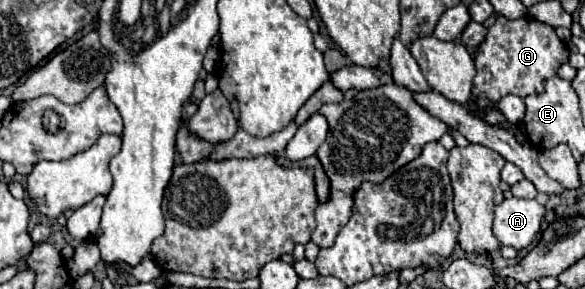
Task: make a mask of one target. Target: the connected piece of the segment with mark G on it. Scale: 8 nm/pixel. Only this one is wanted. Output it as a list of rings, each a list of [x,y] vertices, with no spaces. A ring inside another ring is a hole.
[[[498,16],[496,22],[488,28],[486,40],[478,46],[474,56],[476,76],[472,96],[482,96],[498,102],[506,94],[516,94],[520,98],[526,98],[530,94],[542,94],[544,82],[556,76],[558,66],[564,62],[568,62],[568,48],[556,36],[554,28],[534,18],[508,20],[504,16]]]

